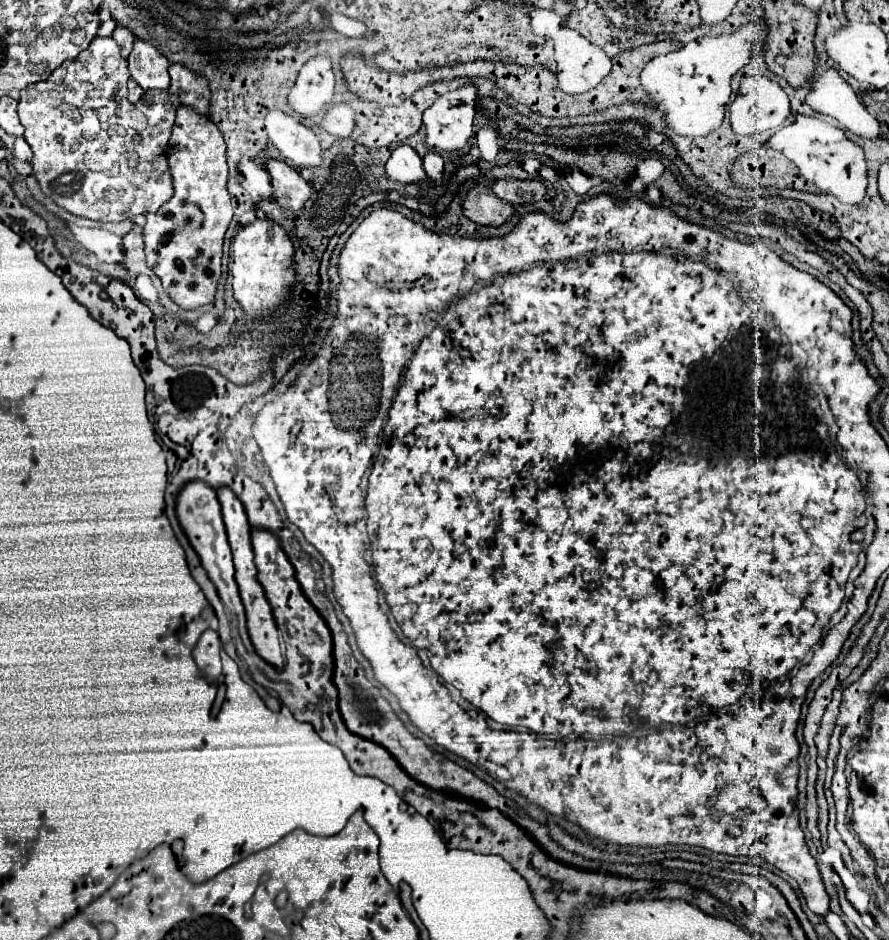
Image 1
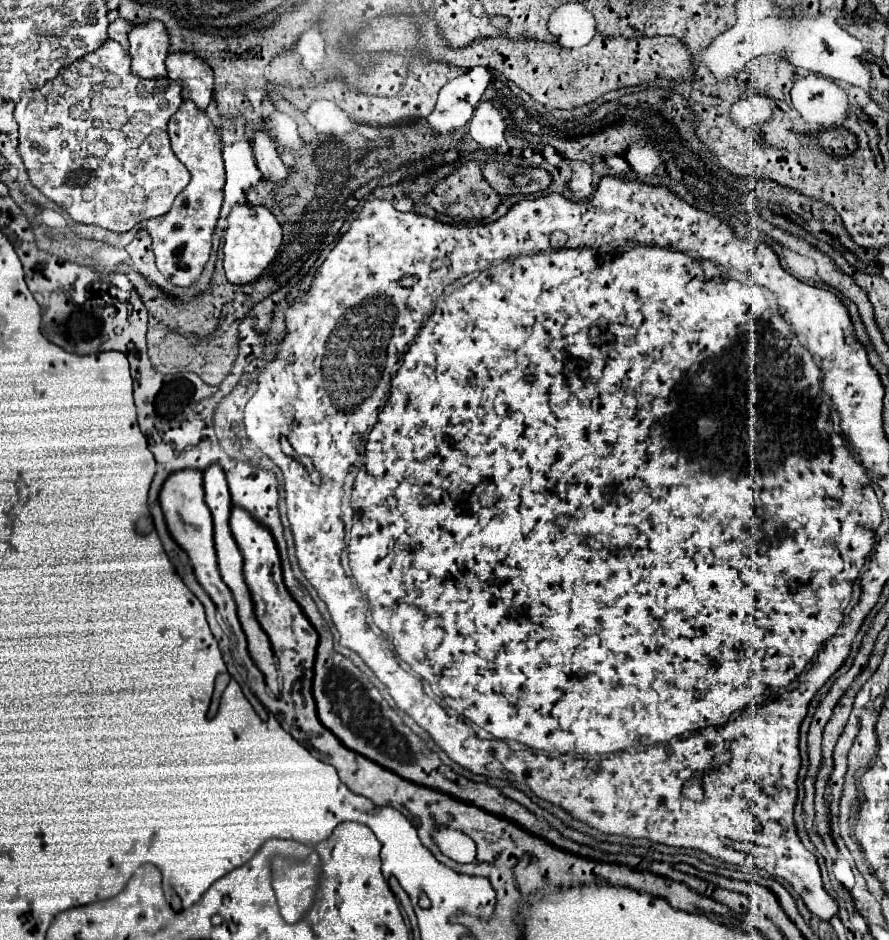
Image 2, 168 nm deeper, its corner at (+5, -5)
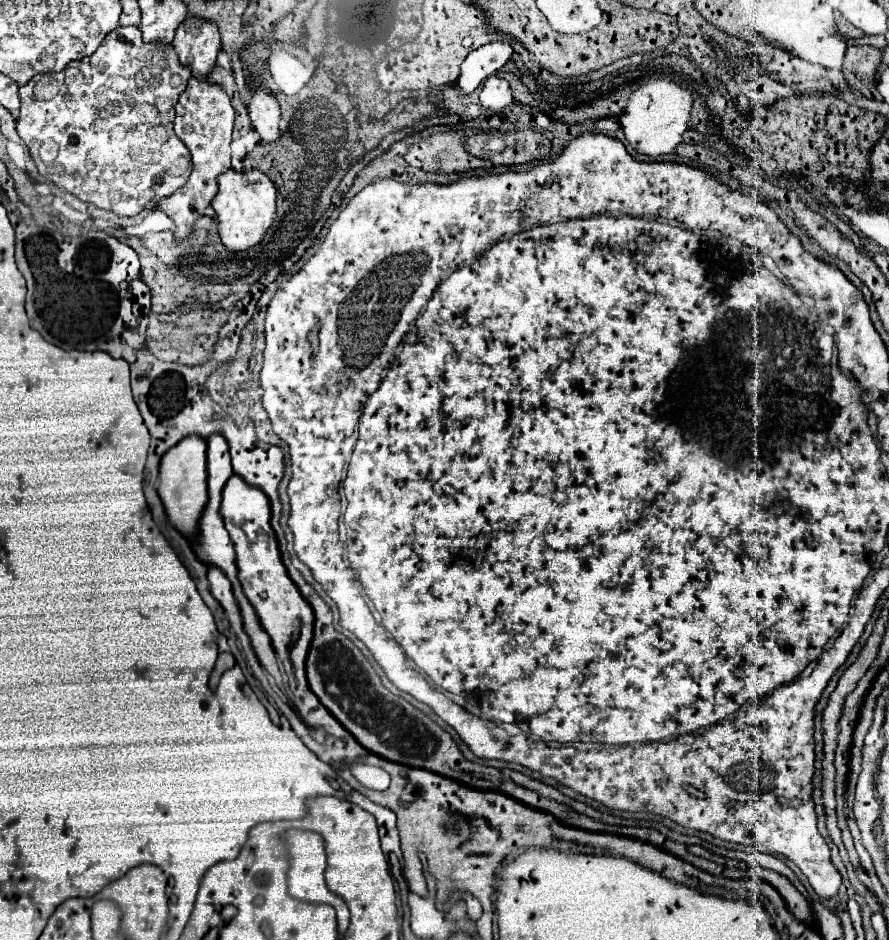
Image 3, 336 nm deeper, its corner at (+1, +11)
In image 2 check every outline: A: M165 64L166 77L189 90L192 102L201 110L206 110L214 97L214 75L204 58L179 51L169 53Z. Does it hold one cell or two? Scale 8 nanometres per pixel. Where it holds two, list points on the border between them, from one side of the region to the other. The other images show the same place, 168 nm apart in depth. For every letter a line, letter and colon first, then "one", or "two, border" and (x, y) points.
A: one

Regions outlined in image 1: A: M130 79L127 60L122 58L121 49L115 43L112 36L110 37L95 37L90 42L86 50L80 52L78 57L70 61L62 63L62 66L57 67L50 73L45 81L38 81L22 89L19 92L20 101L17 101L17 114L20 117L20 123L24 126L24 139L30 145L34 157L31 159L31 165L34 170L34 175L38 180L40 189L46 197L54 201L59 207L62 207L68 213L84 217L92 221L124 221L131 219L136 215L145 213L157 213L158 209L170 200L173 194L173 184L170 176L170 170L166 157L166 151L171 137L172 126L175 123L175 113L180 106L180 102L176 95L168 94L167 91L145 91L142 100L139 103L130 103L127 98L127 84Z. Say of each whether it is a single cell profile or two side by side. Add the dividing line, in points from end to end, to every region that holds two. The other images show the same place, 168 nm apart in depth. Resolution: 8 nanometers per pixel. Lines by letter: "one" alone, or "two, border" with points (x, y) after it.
A: one

